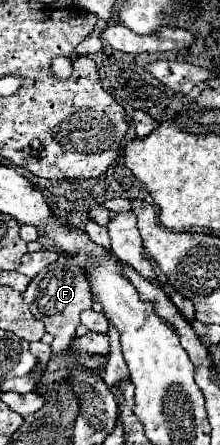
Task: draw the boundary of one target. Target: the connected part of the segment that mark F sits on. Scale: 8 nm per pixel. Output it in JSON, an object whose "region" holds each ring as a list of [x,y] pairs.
{"region":[[[65,258],[65,262],[55,262],[47,266],[43,272],[39,272],[29,288],[23,292],[25,302],[29,304],[35,318],[45,322],[45,330],[55,336],[51,350],[53,356],[63,356],[69,348],[71,338],[75,336],[75,328],[79,326],[79,314],[93,306],[93,294],[87,278],[83,276],[81,262],[77,258]]]}

